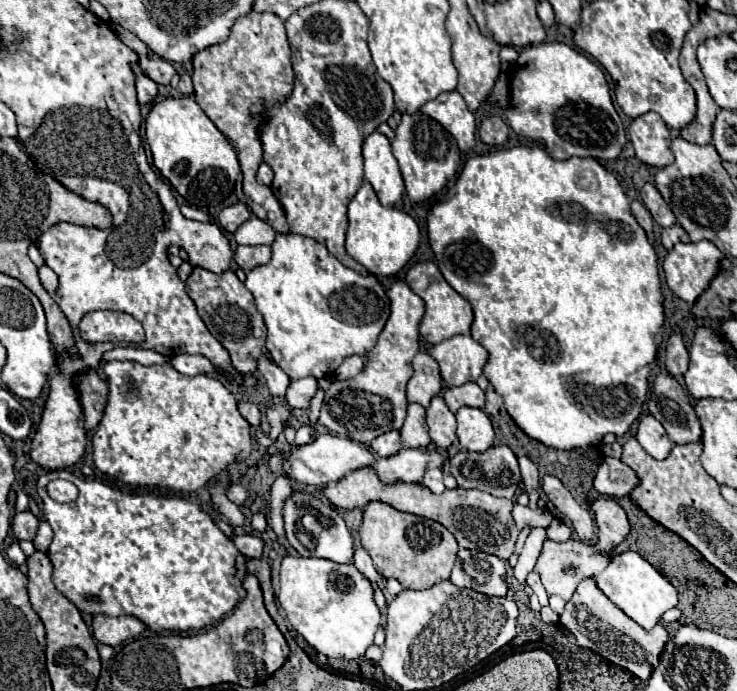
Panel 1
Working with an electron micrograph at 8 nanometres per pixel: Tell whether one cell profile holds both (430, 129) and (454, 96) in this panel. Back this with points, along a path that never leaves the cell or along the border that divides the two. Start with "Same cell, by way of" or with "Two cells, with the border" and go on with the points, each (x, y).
Two cells, with the border (420, 111), (426, 114), (426, 116), (431, 116), (434, 120), (437, 120), (448, 130), (456, 139), (463, 153)

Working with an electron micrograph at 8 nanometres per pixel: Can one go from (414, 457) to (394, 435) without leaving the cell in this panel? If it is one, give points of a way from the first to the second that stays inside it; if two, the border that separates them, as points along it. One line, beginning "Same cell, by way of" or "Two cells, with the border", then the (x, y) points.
Two cells, with the border (370, 445), (372, 447), (372, 450), (374, 450), (376, 454), (384, 458), (394, 456), (394, 454), (400, 452), (400, 450), (403, 447)

